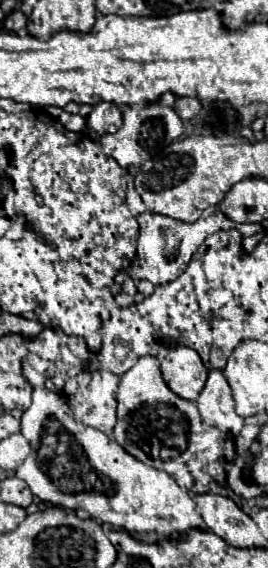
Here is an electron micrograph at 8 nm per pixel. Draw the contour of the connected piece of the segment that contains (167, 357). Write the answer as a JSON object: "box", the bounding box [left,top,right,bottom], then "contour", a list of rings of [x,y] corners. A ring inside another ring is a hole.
{"box":[158,343,208,401],"contour":[[[176,343],[168,347],[164,353],[160,353],[158,361],[168,387],[182,399],[196,401],[208,373],[198,353],[190,345]]]}

